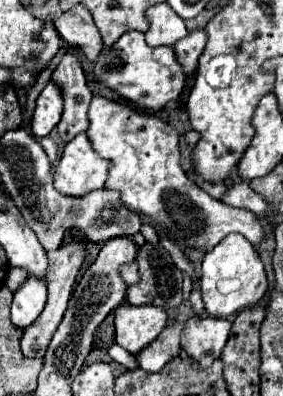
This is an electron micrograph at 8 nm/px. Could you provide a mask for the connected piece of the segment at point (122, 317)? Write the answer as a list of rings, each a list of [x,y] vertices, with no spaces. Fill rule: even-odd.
[[[123,303],[115,309],[115,343],[137,355],[153,343],[167,323],[167,313],[161,307],[133,307]]]

